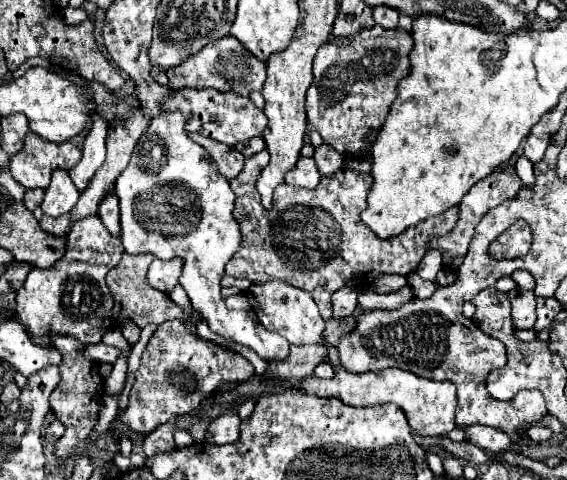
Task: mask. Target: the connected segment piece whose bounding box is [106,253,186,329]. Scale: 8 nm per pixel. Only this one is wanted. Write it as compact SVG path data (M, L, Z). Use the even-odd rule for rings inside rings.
M124 253L120 265L116 269L112 269L106 277L108 281L108 289L112 291L114 297L114 307L112 307L112 319L116 325L122 325L126 321L132 321L134 325L138 325L140 329L144 329L148 323L164 323L170 319L178 319L178 321L186 321L182 309L172 303L172 299L166 293L160 293L158 289L152 289L146 281L146 271L152 263L152 255L128 255Z

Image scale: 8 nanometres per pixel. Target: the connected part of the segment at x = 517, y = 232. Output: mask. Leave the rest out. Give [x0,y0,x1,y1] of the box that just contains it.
[488,221,532,259]

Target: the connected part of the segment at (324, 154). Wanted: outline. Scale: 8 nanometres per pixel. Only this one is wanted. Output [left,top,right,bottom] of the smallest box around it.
[314,145,344,175]

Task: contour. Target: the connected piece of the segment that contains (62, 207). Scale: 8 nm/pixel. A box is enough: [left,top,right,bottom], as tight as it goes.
[42,169,78,217]

